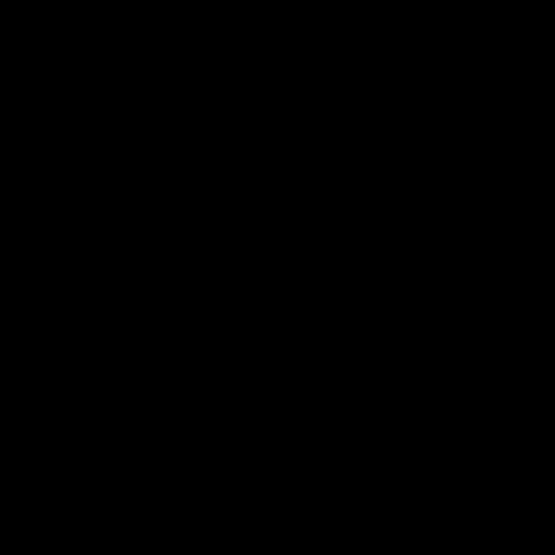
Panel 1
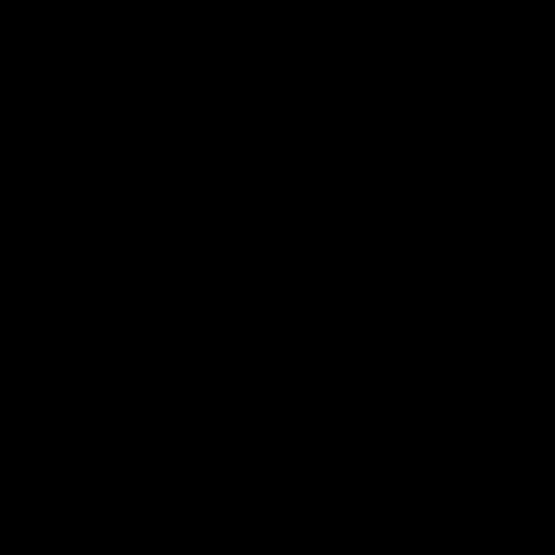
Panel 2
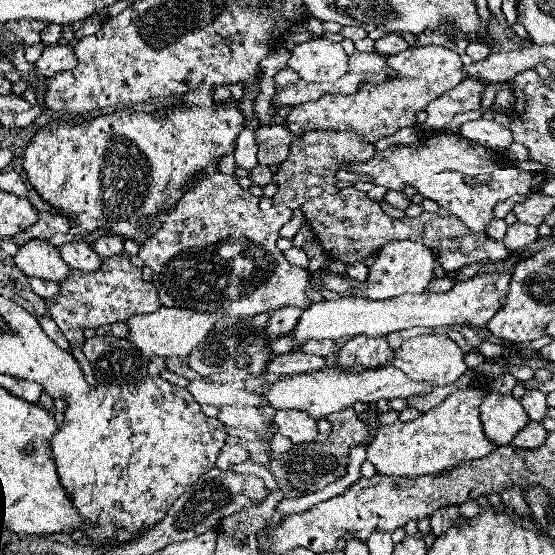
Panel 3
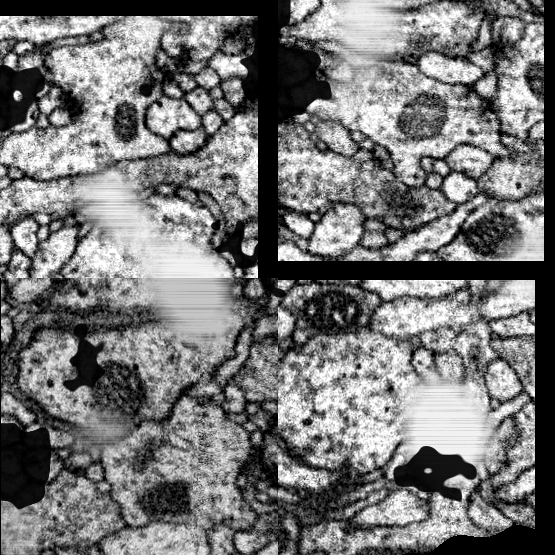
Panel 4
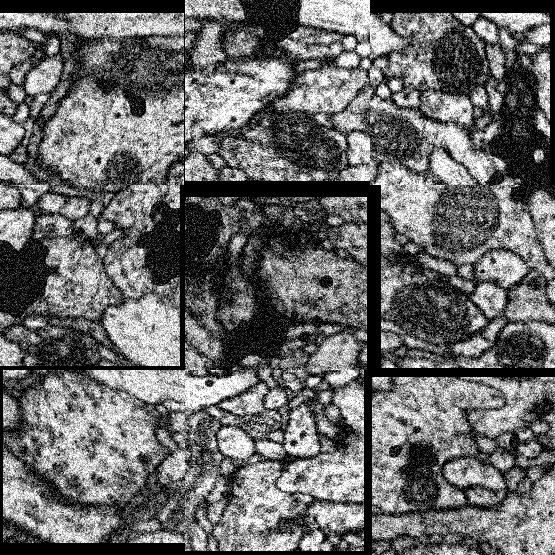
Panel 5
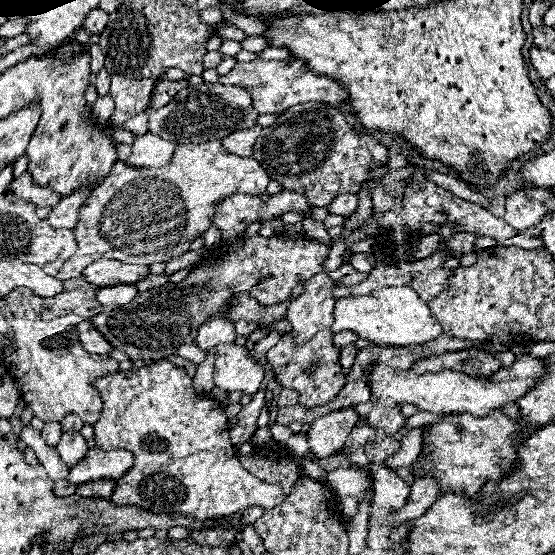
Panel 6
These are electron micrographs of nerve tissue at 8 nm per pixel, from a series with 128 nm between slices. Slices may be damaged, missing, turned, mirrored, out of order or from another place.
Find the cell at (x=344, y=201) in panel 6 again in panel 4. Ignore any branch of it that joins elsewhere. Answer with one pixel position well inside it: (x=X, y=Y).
(x=236, y=403)

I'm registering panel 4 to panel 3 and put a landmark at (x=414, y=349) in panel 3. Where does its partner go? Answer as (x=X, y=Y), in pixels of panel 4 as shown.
(x=68, y=53)

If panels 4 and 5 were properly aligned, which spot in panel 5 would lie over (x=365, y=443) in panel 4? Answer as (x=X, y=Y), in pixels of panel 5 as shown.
(x=104, y=482)

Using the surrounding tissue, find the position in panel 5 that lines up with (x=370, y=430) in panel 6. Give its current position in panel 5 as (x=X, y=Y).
(x=190, y=432)

